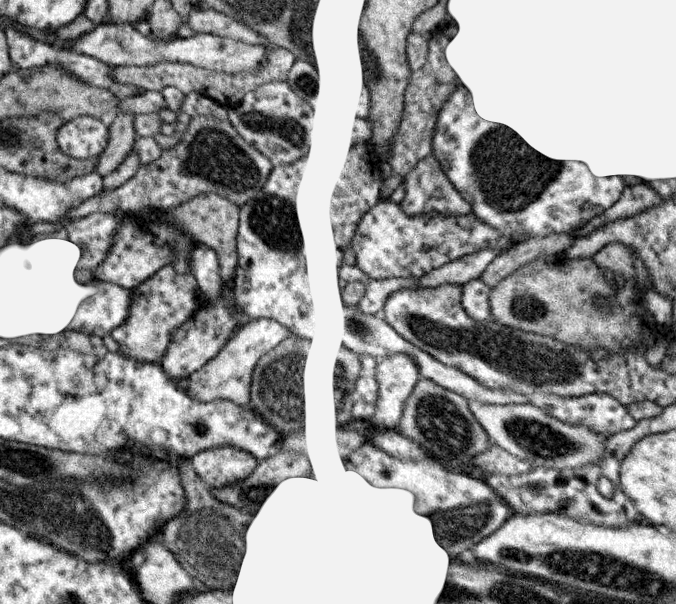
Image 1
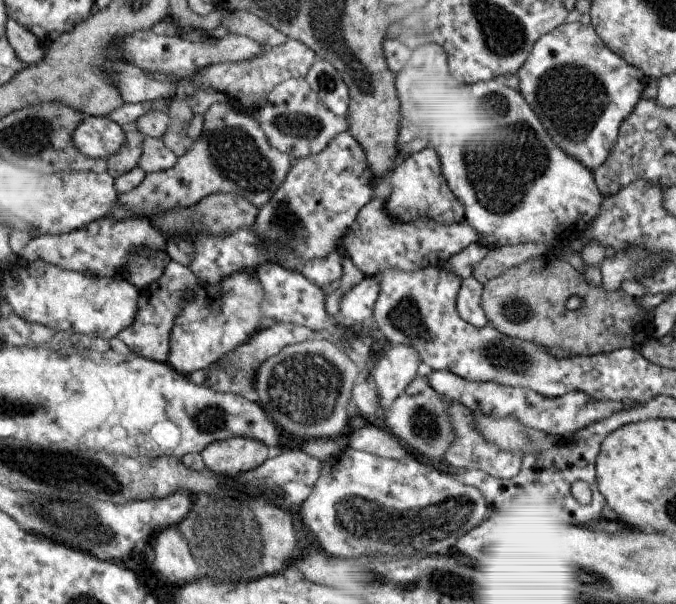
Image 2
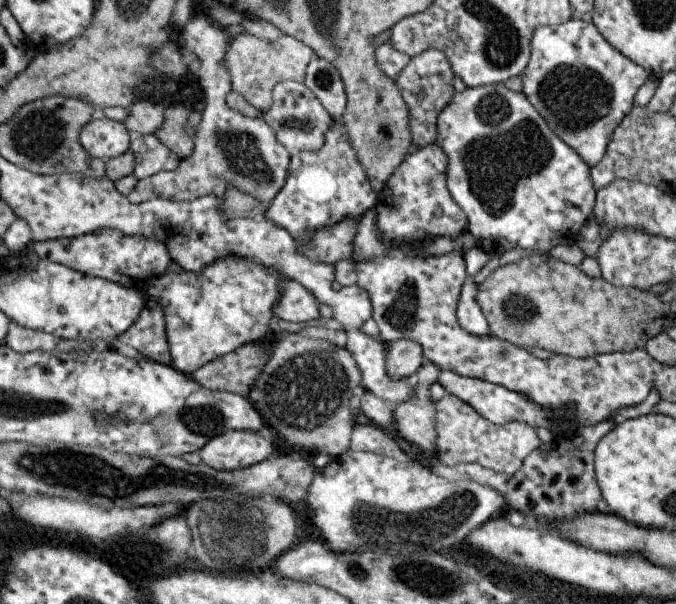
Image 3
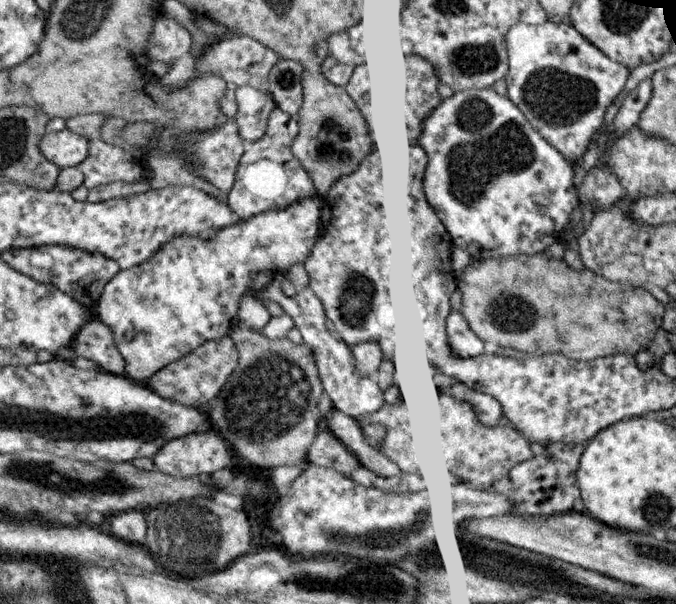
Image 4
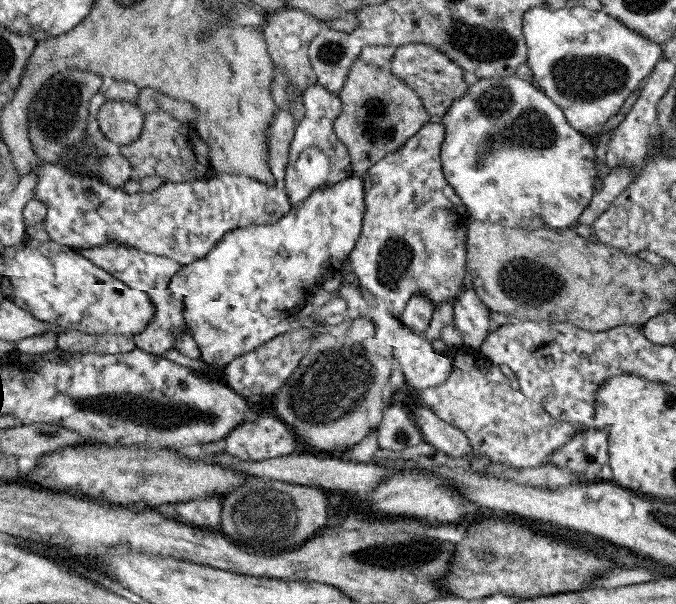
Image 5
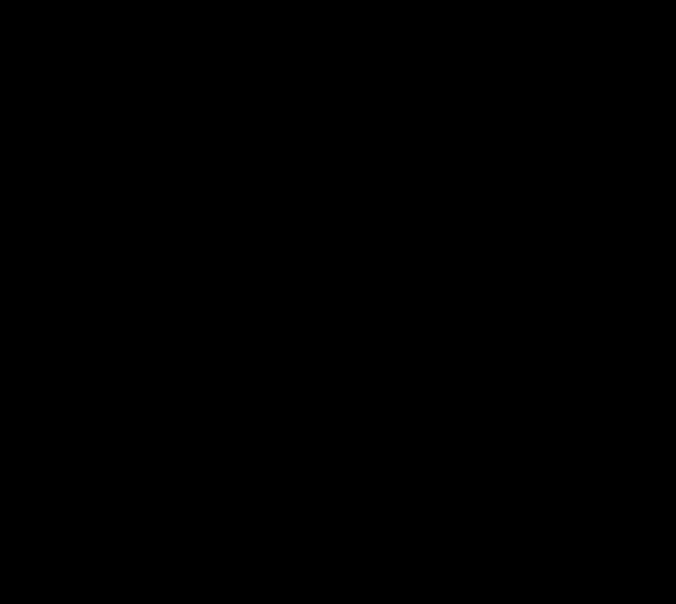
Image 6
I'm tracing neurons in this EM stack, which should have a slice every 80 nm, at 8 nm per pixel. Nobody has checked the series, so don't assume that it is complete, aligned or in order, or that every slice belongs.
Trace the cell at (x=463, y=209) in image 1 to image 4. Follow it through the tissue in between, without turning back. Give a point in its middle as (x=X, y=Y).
(x=371, y=273)

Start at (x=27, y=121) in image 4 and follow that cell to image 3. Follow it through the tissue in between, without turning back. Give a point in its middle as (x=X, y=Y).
(x=44, y=137)

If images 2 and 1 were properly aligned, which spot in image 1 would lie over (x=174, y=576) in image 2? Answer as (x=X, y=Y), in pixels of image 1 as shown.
(x=160, y=577)

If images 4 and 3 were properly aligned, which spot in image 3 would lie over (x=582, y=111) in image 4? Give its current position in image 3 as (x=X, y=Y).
(x=601, y=109)

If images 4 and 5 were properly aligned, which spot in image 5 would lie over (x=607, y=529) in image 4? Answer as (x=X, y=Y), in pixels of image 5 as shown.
(x=641, y=501)

